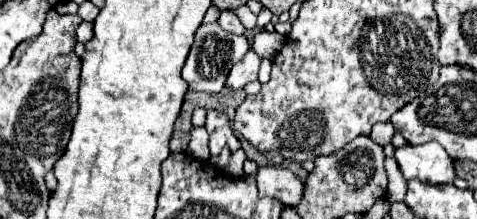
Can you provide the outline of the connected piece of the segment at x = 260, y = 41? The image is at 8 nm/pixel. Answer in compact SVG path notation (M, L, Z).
M260 31L256 37L254 37L254 43L252 43L252 49L262 57L262 59L272 59L280 47L284 46L284 37L278 35L278 33L268 33L268 31Z

